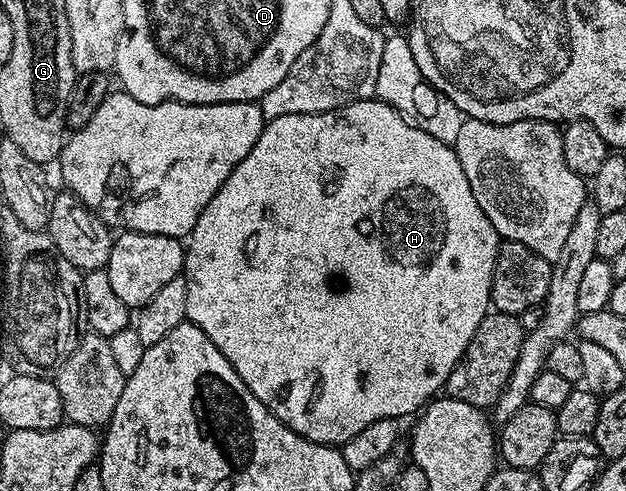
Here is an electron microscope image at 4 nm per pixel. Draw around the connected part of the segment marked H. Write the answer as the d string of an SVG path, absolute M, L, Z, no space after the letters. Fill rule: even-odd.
M371 98L354 100L331 112L284 114L284 118L263 123L260 138L248 150L248 158L228 174L224 186L216 190L212 202L196 218L196 226L184 248L188 286L186 320L200 326L212 338L216 350L228 358L244 386L284 426L317 444L341 446L348 438L360 434L364 426L372 426L372 422L413 417L445 389L448 374L452 374L465 354L472 334L476 334L476 326L491 311L490 291L499 243L498 232L488 222L488 214L480 210L480 202L476 202L476 194L472 194L472 186L464 178L464 166L460 166L453 147L412 126L392 106Z

